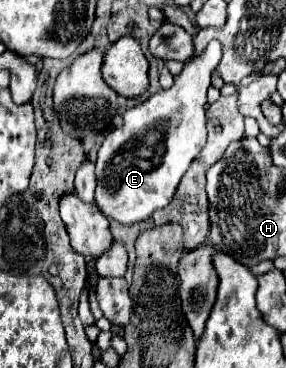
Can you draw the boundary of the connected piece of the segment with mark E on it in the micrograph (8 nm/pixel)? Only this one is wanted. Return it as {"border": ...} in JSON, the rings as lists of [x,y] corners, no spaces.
{"border":[[[211,40],[209,46],[199,54],[191,56],[185,62],[183,70],[175,76],[175,82],[167,90],[159,90],[151,94],[145,102],[125,110],[123,126],[111,130],[99,148],[97,156],[97,190],[95,190],[95,204],[101,212],[109,218],[115,218],[121,224],[133,224],[147,220],[155,210],[165,208],[183,174],[187,172],[193,158],[201,152],[207,142],[207,118],[205,118],[205,104],[207,104],[207,88],[211,86],[211,72],[221,60],[221,44],[219,40]]]}

